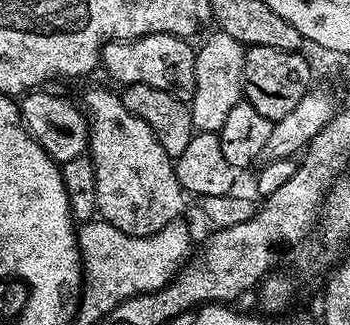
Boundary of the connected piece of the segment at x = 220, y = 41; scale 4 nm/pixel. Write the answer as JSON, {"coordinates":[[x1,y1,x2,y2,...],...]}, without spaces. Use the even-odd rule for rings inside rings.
{"coordinates":[[216,30,213,33,204,45,199,45,196,54,196,85,190,93,192,127,196,132,219,133,230,110,234,110,244,96,245,45,225,32]]}

